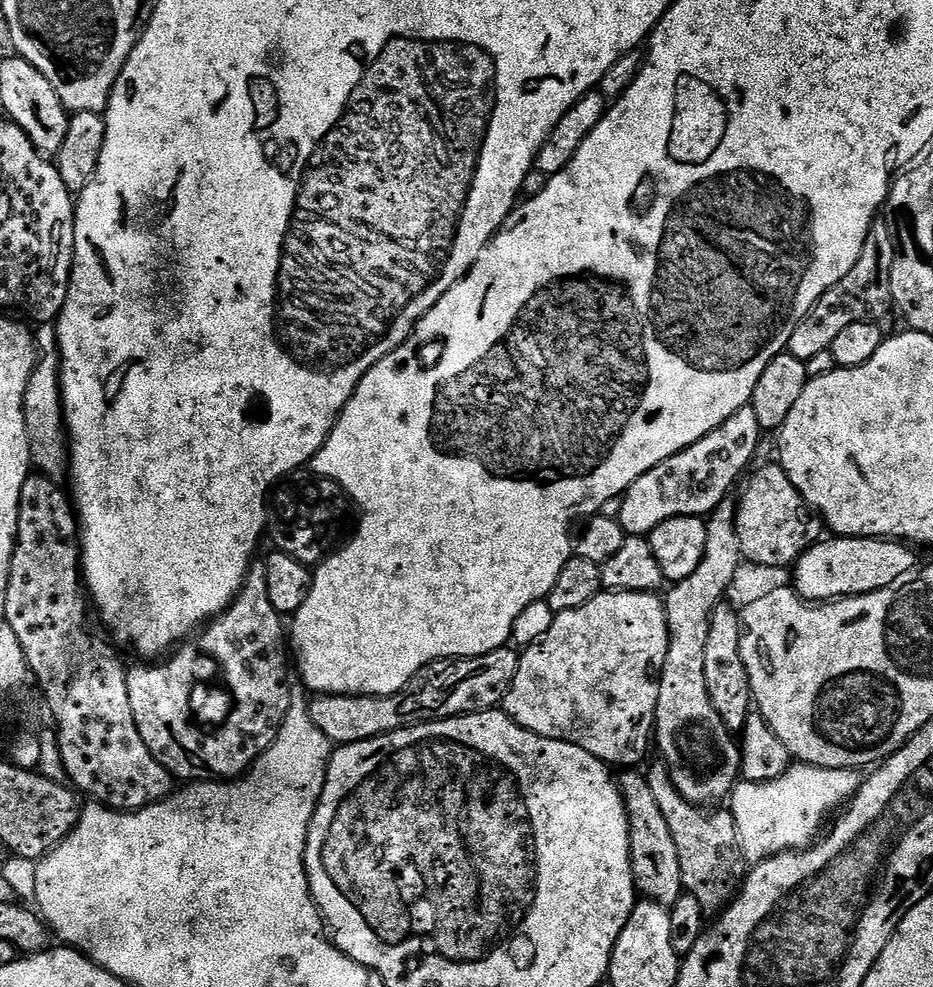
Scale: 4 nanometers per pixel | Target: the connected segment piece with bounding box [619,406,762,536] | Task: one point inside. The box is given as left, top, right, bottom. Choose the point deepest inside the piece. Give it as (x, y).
(694, 482)

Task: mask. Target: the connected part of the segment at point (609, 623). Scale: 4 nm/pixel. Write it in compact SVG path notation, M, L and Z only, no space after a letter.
M600 591L597 596L590 598L586 606L578 606L578 610L566 610L557 612L550 630L538 643L531 644L530 647L523 649L520 665L514 674L514 682L509 686L508 693L502 701L503 711L507 712L517 724L526 730L530 730L539 736L554 738L562 742L570 742L574 746L582 746L594 758L598 758L602 763L619 767L624 770L631 769L633 766L640 766L644 760L644 755L648 752L648 744L653 743L654 729L656 727L656 707L658 706L658 694L660 693L660 675L666 662L666 654L670 646L670 634L668 633L668 619L664 609L664 600L655 592L610 592Z

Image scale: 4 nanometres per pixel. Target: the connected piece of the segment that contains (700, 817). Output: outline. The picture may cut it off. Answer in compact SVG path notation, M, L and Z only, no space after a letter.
M656 762L652 769L647 769L646 775L650 782L650 791L670 826L674 847L678 849L678 863L682 866L685 893L698 898L704 913L723 912L735 900L746 875L746 861L740 853L738 826L731 811L716 812L720 810L709 810L682 798L663 763Z

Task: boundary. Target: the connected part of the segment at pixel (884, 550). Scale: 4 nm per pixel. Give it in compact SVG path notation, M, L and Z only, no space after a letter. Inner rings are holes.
M841 536L839 538L824 538L813 548L808 548L794 565L796 584L794 590L804 602L831 602L842 600L845 596L861 596L877 592L883 588L891 588L911 577L917 571L916 556L907 543L894 540L871 540L861 536Z

